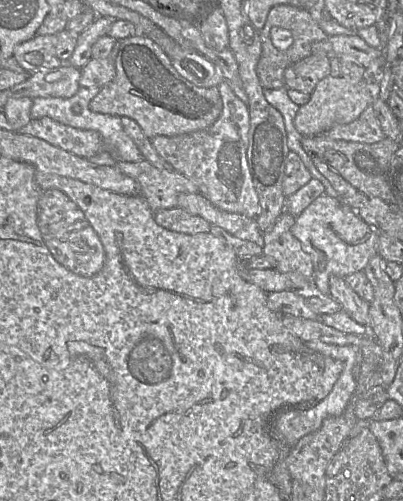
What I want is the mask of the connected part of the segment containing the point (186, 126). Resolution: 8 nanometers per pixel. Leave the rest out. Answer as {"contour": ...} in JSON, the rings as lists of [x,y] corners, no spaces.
{"contour":[[[135,35],[119,42],[116,76],[90,101],[91,111],[129,117],[149,139],[203,130],[218,119],[223,101],[217,86],[199,87],[182,77],[166,53],[148,36]]]}

